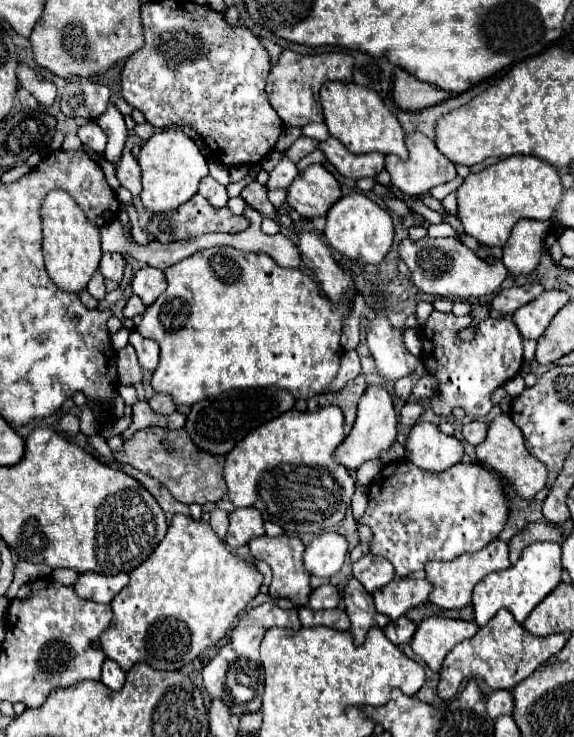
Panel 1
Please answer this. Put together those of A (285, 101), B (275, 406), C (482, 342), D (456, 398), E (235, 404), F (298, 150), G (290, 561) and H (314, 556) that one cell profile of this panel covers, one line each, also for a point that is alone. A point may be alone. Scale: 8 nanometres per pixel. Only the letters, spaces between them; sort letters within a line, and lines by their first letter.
A
B E
C D
F
G
H

